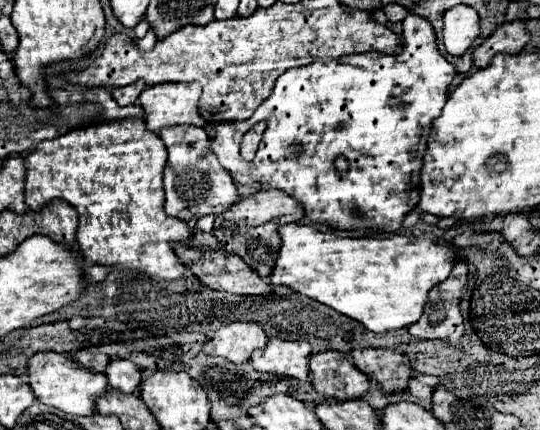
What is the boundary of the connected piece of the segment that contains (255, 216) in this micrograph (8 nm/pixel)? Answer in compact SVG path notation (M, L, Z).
M261 190L249 198L239 200L237 204L233 204L233 208L217 216L213 226L213 236L221 242L223 250L241 256L259 276L269 276L275 264L279 244L281 244L277 226L285 222L297 222L301 218L303 218L303 208L289 194L281 190Z

